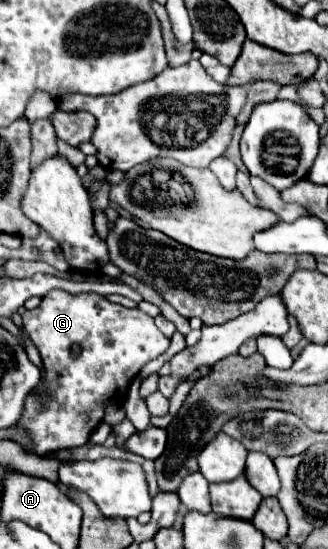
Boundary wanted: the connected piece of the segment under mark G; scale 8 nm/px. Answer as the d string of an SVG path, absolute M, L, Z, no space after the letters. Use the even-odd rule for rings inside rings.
M60 289L50 291L42 297L42 303L26 311L22 319L28 337L40 351L50 393L50 405L46 407L40 407L40 403L28 395L20 419L20 425L32 431L32 449L36 455L84 445L88 435L102 421L104 409L108 405L122 407L132 379L146 363L160 357L170 347L170 339L144 311L110 303L98 293L72 295ZM74 343L82 347L78 357L70 355Z

